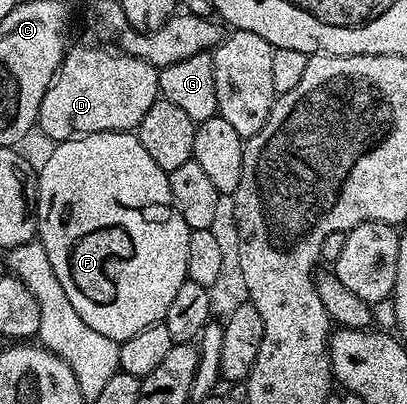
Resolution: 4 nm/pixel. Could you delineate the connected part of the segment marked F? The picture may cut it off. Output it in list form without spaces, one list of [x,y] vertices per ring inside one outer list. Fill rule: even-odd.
[[[104,131],[103,133],[91,133],[79,135],[71,139],[62,139],[57,147],[45,159],[41,172],[35,175],[35,210],[37,213],[36,238],[47,249],[47,257],[51,261],[51,269],[55,277],[59,277],[59,285],[63,285],[63,293],[67,293],[67,301],[75,308],[75,313],[95,329],[103,337],[111,337],[118,341],[127,337],[135,337],[139,329],[147,329],[152,323],[160,323],[165,318],[167,308],[175,297],[179,285],[183,285],[189,278],[187,273],[187,241],[189,240],[189,226],[187,221],[179,213],[179,209],[173,203],[171,197],[171,185],[169,184],[169,172],[164,171],[143,149],[143,145],[137,140],[136,134],[127,131]]]

